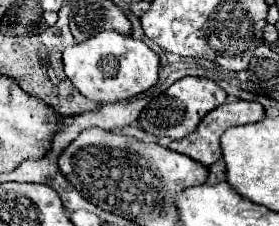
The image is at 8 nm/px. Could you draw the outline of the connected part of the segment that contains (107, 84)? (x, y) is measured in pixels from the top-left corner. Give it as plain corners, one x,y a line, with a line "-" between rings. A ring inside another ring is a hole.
105,30
81,44
65,48
63,66
73,86
77,86
85,98
99,104
133,98
159,80
159,56
145,42
113,30

